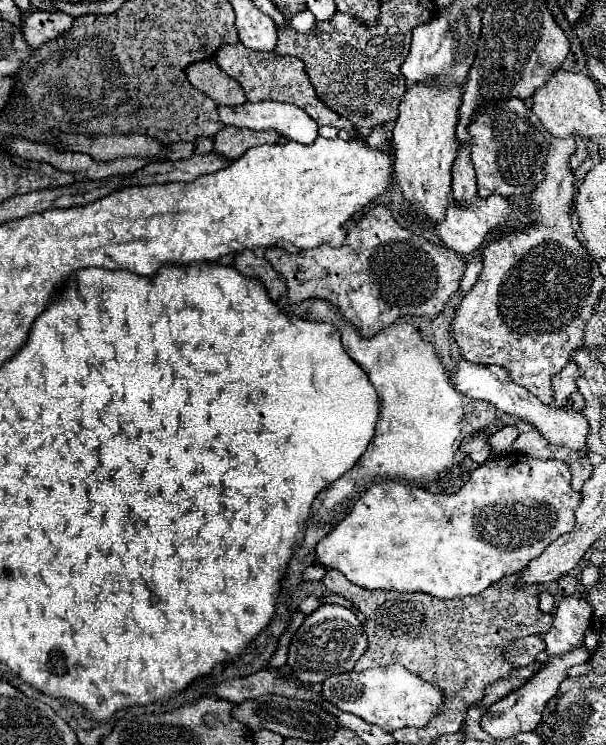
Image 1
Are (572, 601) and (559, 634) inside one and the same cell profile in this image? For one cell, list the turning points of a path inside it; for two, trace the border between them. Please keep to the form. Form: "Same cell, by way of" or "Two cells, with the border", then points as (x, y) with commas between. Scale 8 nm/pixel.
Same cell, by way of (567, 621)

